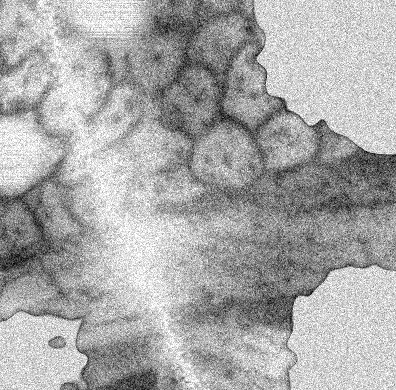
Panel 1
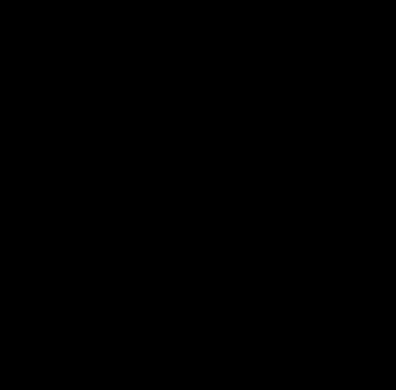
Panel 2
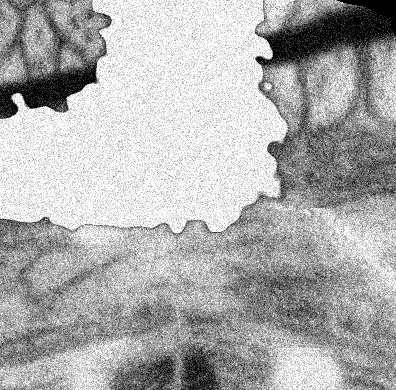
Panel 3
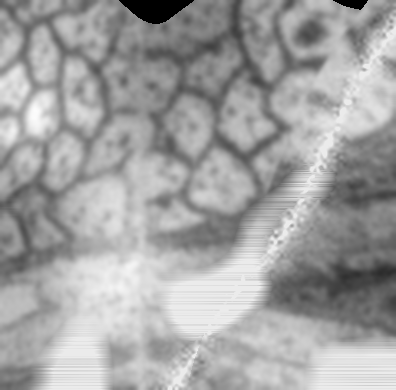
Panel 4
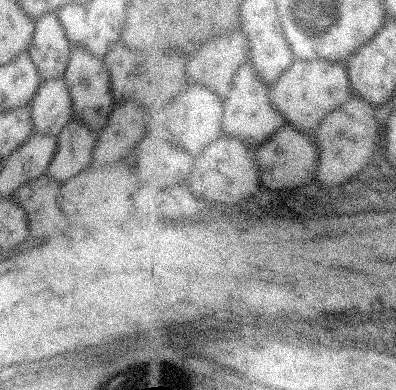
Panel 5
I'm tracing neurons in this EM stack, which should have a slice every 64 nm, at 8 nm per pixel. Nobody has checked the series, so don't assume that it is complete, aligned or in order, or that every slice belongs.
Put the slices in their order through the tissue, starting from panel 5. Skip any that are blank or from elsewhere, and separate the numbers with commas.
5, 1, 4, 3

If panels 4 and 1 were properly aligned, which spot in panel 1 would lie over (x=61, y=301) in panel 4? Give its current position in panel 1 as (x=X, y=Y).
(x=79, y=288)

